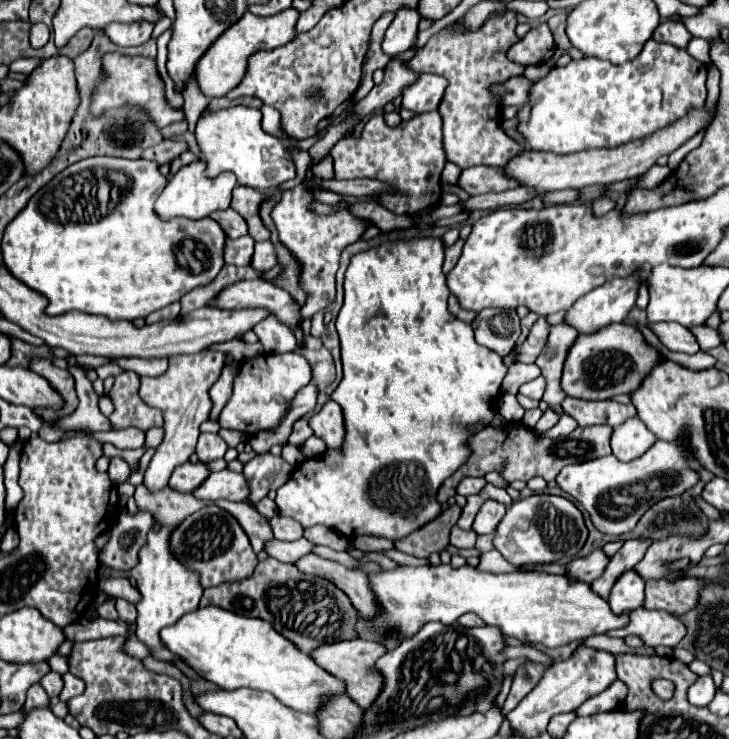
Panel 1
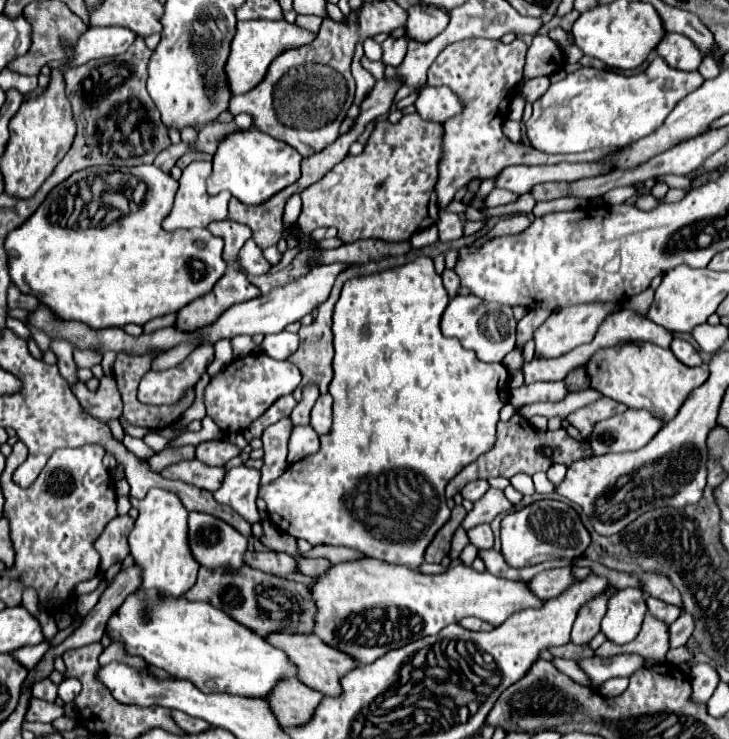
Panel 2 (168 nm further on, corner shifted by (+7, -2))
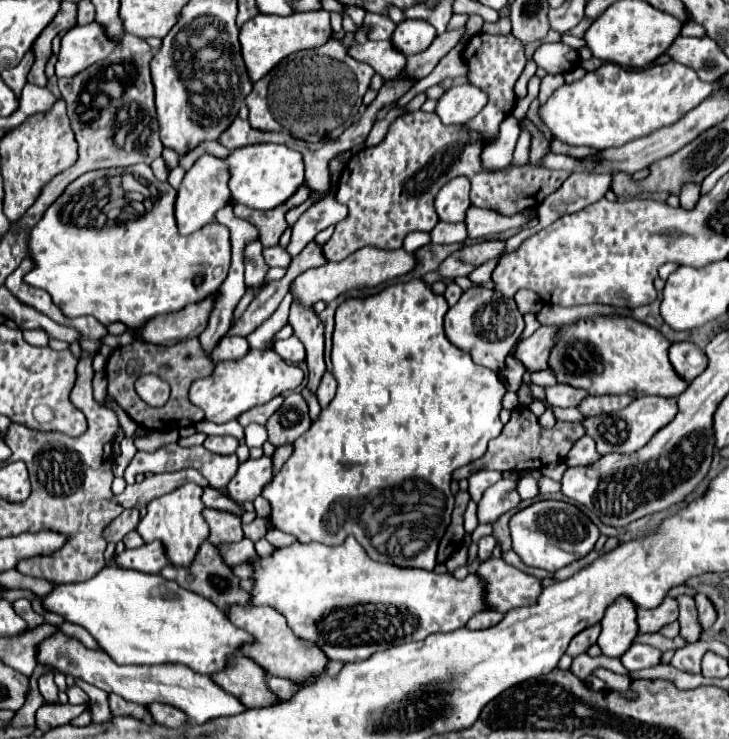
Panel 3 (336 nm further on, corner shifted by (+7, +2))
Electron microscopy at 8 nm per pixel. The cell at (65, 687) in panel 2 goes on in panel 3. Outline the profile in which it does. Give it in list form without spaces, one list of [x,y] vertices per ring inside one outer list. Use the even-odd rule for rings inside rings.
[[[68,686],[66,694],[68,694],[68,702],[70,704],[84,704],[84,702],[88,702],[86,692],[82,688],[78,688],[78,686]]]

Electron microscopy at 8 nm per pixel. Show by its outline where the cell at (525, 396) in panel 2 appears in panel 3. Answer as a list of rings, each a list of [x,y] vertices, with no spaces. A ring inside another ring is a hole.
[[[554,384],[554,386],[544,388],[544,392],[546,392],[546,400],[552,406],[560,406],[560,408],[578,406],[580,404],[580,398],[588,396],[586,390],[580,390],[580,388],[568,386],[568,384]]]

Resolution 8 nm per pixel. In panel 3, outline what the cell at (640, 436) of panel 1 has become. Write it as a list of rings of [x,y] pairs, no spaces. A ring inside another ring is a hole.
[[[642,396],[618,412],[584,418],[582,426],[584,426],[586,434],[592,436],[592,440],[596,442],[596,450],[600,454],[608,454],[608,452],[628,454],[628,452],[634,452],[640,446],[644,446],[662,426],[666,426],[676,416],[676,412],[678,412],[678,406],[676,406],[674,398]]]

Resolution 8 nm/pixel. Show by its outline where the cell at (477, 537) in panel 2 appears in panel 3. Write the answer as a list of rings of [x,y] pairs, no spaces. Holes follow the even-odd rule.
[[[482,536],[480,542],[478,542],[478,558],[480,558],[480,560],[486,560],[486,558],[492,554],[494,546],[496,546],[494,536]]]

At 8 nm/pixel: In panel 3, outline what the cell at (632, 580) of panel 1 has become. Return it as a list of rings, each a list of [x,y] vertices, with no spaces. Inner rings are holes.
[[[628,596],[616,598],[612,606],[608,606],[604,618],[602,618],[602,632],[598,638],[598,646],[602,648],[604,656],[620,658],[624,650],[632,644],[632,640],[638,636],[638,622],[636,622],[636,604]]]

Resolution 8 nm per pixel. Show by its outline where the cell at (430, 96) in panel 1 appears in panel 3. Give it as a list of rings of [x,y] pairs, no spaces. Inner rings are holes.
[[[470,84],[448,88],[436,102],[436,114],[442,124],[464,124],[474,118],[486,102],[486,94]]]

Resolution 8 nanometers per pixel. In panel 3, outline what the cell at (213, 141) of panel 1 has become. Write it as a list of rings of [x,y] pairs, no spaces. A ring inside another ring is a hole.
[[[250,144],[232,150],[224,158],[230,180],[228,188],[232,198],[248,208],[270,210],[284,202],[288,196],[296,192],[296,188],[304,182],[304,162],[302,154],[284,146],[284,144]]]

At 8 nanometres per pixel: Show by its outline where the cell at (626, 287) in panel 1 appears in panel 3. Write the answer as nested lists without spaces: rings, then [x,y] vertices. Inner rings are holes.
[[[540,326],[530,338],[522,340],[516,348],[516,356],[524,362],[528,372],[548,368],[552,346],[556,346],[560,326]]]

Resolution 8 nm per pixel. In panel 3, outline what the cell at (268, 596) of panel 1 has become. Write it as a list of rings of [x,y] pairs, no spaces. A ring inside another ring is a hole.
[[[204,542],[204,546],[200,546],[200,552],[198,552],[196,560],[192,562],[192,566],[188,566],[188,568],[174,568],[174,566],[168,564],[160,572],[160,576],[164,576],[166,580],[174,580],[178,586],[184,586],[186,590],[192,590],[192,592],[208,598],[210,602],[214,602],[224,612],[228,612],[232,606],[250,606],[252,604],[252,594],[248,594],[246,590],[240,588],[240,578],[224,562],[220,550],[216,546],[212,546],[210,542]]]

